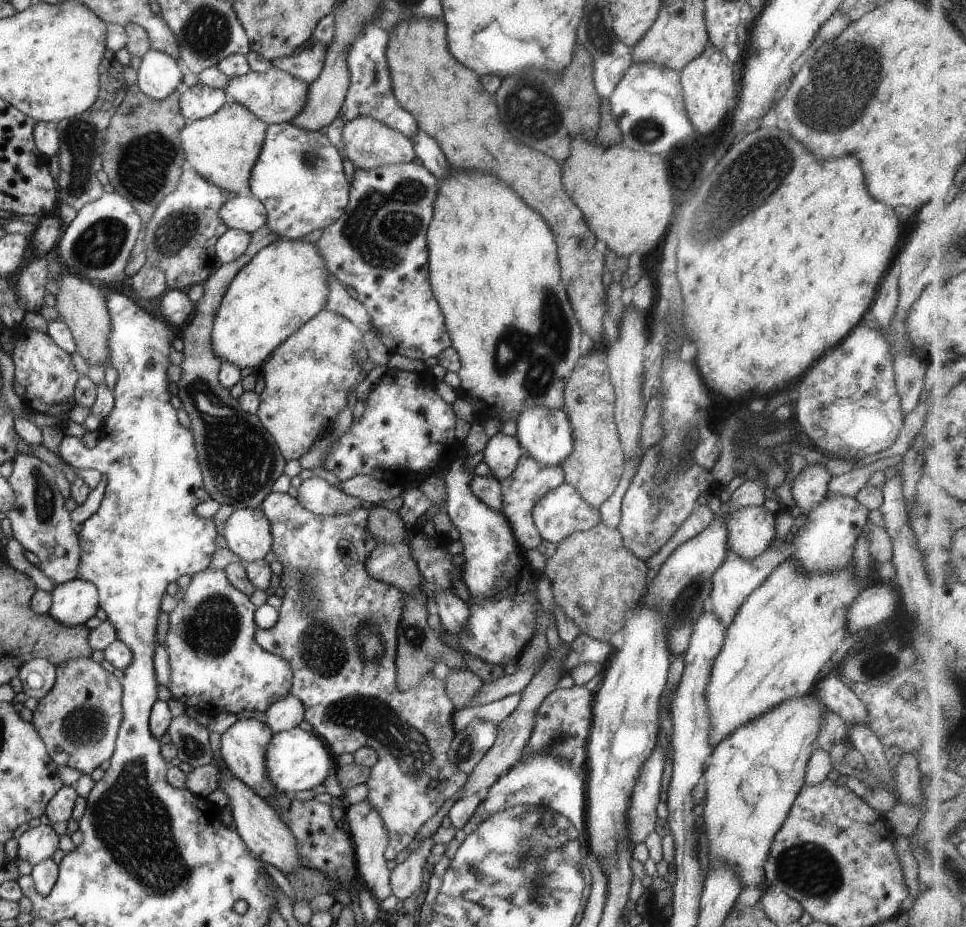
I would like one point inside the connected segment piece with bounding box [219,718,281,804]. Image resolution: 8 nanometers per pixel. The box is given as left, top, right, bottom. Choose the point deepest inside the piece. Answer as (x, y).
(242, 746)

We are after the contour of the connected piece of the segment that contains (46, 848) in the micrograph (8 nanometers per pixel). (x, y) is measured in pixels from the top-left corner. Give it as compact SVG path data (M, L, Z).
M38 825L28 828L17 840L16 857L31 865L38 864L42 860L51 858L58 846L59 836L51 828L51 825Z

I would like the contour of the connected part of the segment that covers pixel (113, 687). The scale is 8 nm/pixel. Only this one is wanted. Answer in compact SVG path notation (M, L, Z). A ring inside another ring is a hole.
M91 657L70 658L55 666L55 684L51 690L38 699L35 710L32 711L31 724L38 731L47 750L47 756L57 765L67 766L83 774L90 774L103 760L106 760L115 750L117 729L122 719L121 708L122 688L120 679L94 662Z

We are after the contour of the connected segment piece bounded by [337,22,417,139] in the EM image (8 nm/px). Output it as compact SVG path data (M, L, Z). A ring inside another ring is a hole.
M367 22L363 26L361 34L355 36L353 42L347 46L345 58L347 58L347 68L349 68L349 86L337 116L344 123L357 116L367 116L367 118L373 118L377 122L389 126L391 130L401 132L405 138L411 139L417 132L417 122L413 120L411 114L399 106L393 96L391 76L389 76L389 67L385 60L387 36L388 33L381 26L377 26L374 22Z

